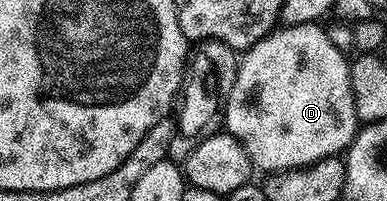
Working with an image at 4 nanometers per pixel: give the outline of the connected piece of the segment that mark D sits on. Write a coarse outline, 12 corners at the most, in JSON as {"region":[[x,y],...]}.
{"region":[[322,24],[239,57],[225,129],[267,175],[357,132],[348,54]]}

